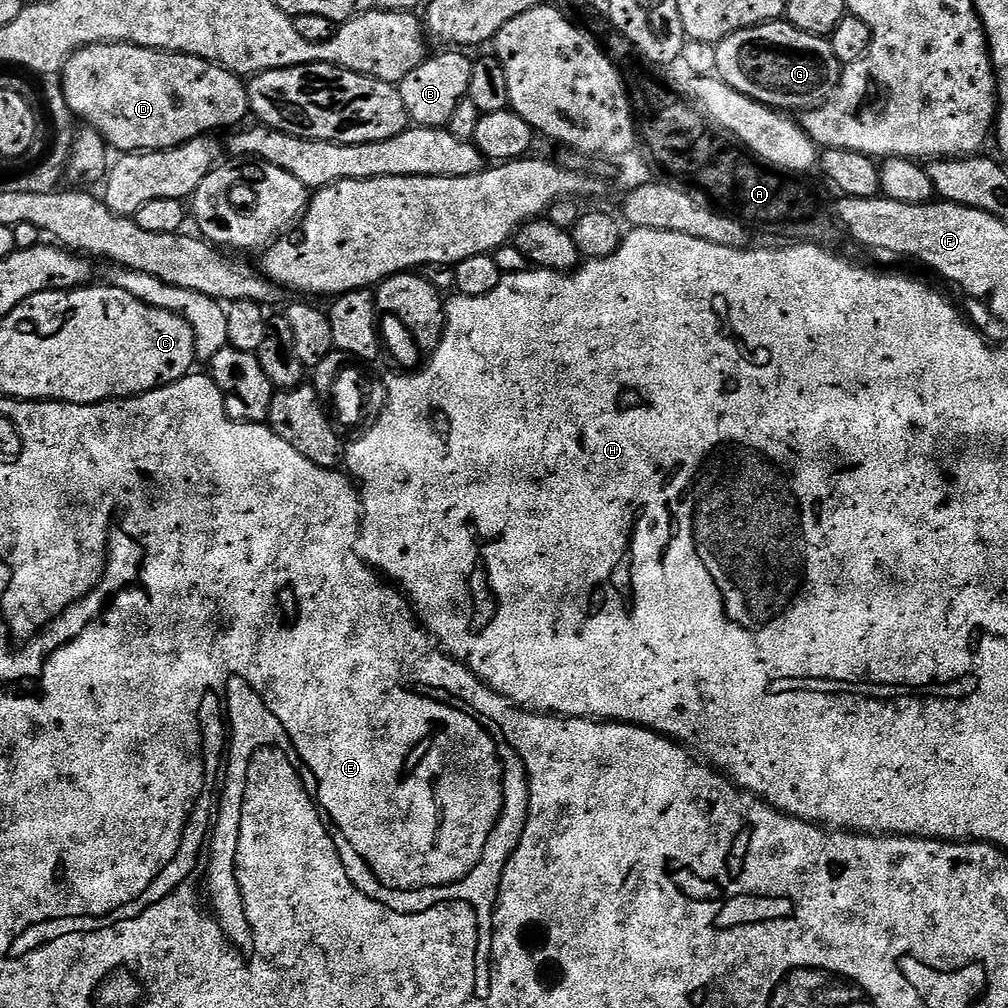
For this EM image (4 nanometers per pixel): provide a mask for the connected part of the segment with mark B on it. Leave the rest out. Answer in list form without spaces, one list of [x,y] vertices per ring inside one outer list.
[[[440,50],[437,54],[429,55],[398,85],[402,94],[402,106],[406,106],[408,119],[413,125],[422,128],[442,128],[447,126],[454,110],[458,110],[458,102],[466,99],[470,86],[470,74],[473,61],[467,60],[465,53],[460,50]]]

